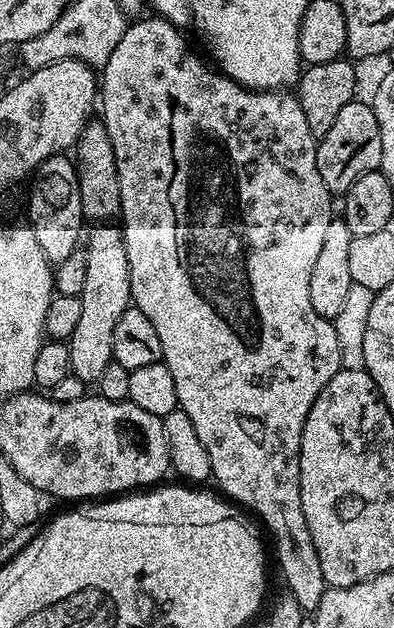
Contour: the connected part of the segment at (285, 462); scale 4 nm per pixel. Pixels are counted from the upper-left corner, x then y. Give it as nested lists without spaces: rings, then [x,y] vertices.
[[[151,16],[152,18],[141,17],[141,22],[133,21],[122,36],[122,40],[118,40],[118,45],[114,47],[114,52],[110,56],[110,60],[106,60],[106,64],[102,68],[102,77],[98,82],[98,110],[104,113],[102,123],[109,134],[110,144],[113,145],[114,160],[117,161],[118,184],[120,185],[121,204],[119,217],[124,218],[122,221],[122,229],[124,231],[124,243],[126,244],[126,260],[130,268],[130,292],[132,293],[132,305],[138,307],[145,316],[150,319],[150,324],[154,324],[154,332],[158,332],[158,341],[162,344],[162,361],[166,368],[170,368],[170,376],[174,376],[174,388],[178,392],[178,408],[182,412],[186,412],[186,416],[190,416],[190,421],[194,423],[194,429],[198,436],[198,440],[202,440],[202,448],[206,448],[206,456],[210,456],[210,468],[212,469],[212,478],[217,482],[223,493],[227,495],[233,503],[239,504],[245,511],[251,512],[257,519],[258,517],[264,521],[263,529],[269,530],[272,533],[272,538],[276,541],[276,562],[280,565],[280,574],[284,577],[287,593],[294,596],[294,600],[298,600],[298,604],[306,612],[314,612],[322,600],[326,589],[326,583],[322,576],[322,564],[318,564],[318,552],[314,548],[314,540],[310,540],[310,528],[306,528],[306,516],[302,516],[302,496],[300,495],[300,445],[302,444],[302,428],[306,424],[306,416],[310,416],[310,408],[314,404],[314,400],[318,400],[318,396],[322,392],[322,388],[326,388],[326,384],[330,384],[330,380],[341,369],[340,353],[338,352],[338,332],[333,319],[323,318],[318,316],[318,312],[314,312],[314,303],[310,300],[310,271],[314,269],[318,251],[322,249],[322,243],[326,237],[326,228],[330,228],[334,217],[332,211],[332,202],[334,195],[326,188],[326,184],[322,184],[322,172],[318,172],[318,152],[316,147],[318,139],[310,132],[310,124],[306,124],[306,116],[302,113],[302,104],[296,99],[295,93],[281,92],[280,90],[249,90],[247,86],[238,84],[234,79],[228,78],[219,69],[207,66],[194,51],[188,47],[188,42],[183,38],[181,27],[174,25],[173,22],[168,22],[159,16]]]

